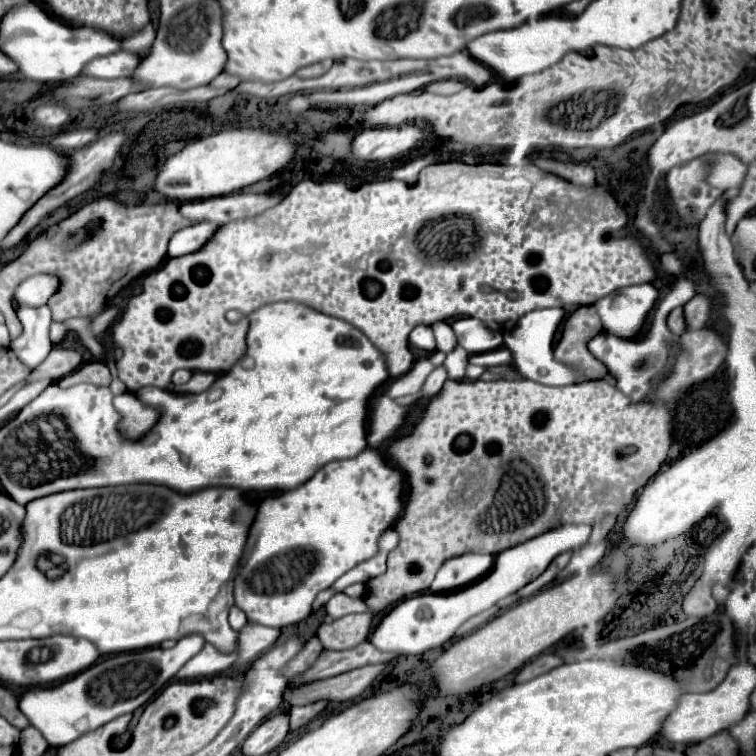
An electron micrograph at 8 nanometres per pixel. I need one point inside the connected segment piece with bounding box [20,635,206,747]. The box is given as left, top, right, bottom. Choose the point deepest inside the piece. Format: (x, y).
(120, 684)

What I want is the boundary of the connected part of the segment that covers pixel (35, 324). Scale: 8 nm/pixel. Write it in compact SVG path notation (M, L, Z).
M18 307L16 311L24 331L10 343L16 357L28 367L28 363L42 363L52 349L50 341L50 309L42 307Z

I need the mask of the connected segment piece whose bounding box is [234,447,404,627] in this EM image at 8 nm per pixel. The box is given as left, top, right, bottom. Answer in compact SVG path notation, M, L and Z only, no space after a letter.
M370 447L354 459L324 465L312 479L294 491L286 491L280 497L266 497L258 505L234 579L236 607L246 613L248 621L268 627L286 627L306 619L320 591L328 589L348 569L370 559L378 551L376 541L380 533L390 529L400 517L402 503L402 473L384 461L378 449Z

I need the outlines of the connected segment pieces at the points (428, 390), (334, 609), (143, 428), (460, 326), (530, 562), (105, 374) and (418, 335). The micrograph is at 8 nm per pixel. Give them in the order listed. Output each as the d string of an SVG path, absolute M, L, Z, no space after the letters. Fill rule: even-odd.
M436 367L430 375L428 375L428 379L424 381L424 385L422 385L422 395L424 397L432 397L432 395L436 395L438 391L440 391L440 387L442 387L442 383L446 381L446 371L444 371L444 367Z
M336 593L328 603L326 603L326 613L330 619L340 619L350 613L362 613L368 611L364 600L348 597L346 593Z
M130 391L116 395L114 407L122 415L120 431L130 439L140 439L158 419L158 411L154 411L152 407L144 407Z
M462 317L456 319L452 323L452 329L460 341L460 345L468 351L468 353L486 353L492 349L498 349L502 345L502 335L488 329L482 321L468 321L472 317Z
M560 525L534 539L528 539L526 543L520 543L518 547L510 547L498 553L494 569L490 569L482 577L482 581L478 579L472 585L452 593L424 593L404 599L380 621L380 625L372 631L368 641L380 651L390 651L394 655L420 655L428 649L436 649L446 641L450 641L454 637L454 631L464 621L482 611L488 611L490 607L496 605L496 601L516 593L526 583L536 579L556 555L584 547L588 537L590 537L590 525Z
M88 363L80 367L76 373L70 373L58 381L60 387L72 387L78 383L94 383L94 385L110 385L110 369L104 363Z
M418 325L418 327L411 332L411 338L416 338L414 339L416 347L423 349L424 351L434 351L434 349L436 349L432 327ZM432 343L434 343L434 345L432 345Z

